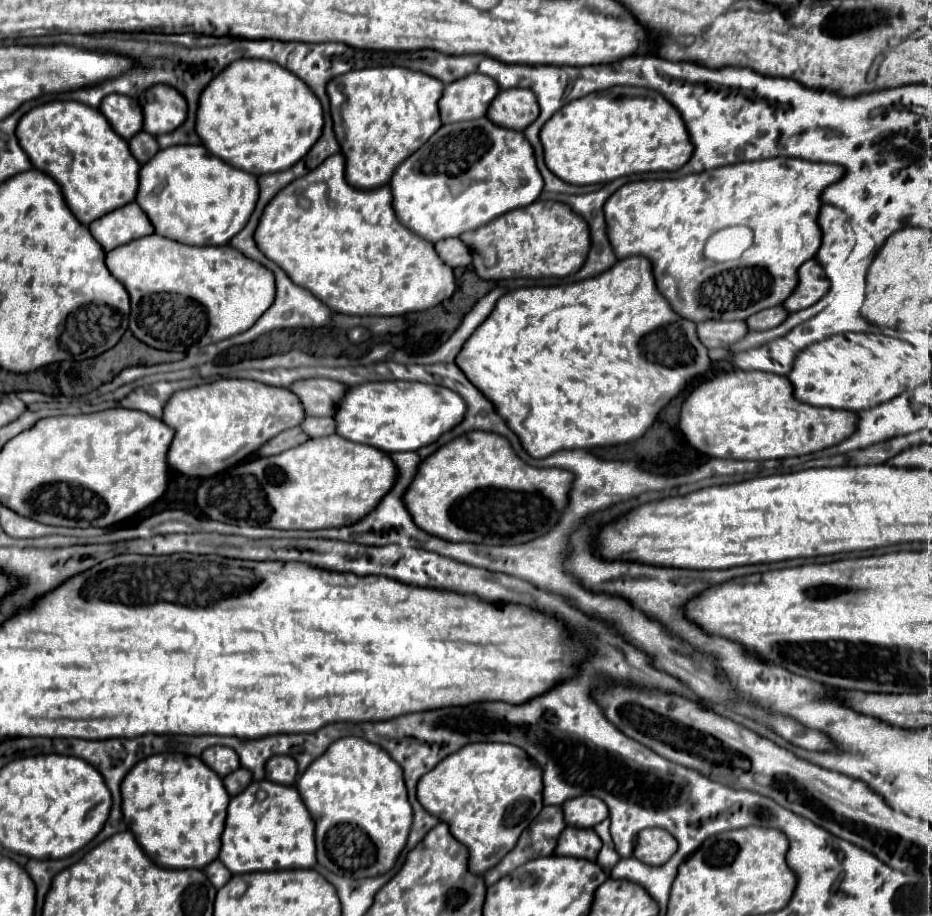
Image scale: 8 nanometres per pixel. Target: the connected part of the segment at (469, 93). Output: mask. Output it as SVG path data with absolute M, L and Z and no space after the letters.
M468 74L450 82L438 102L442 124L482 118L496 94L496 82L484 74Z

